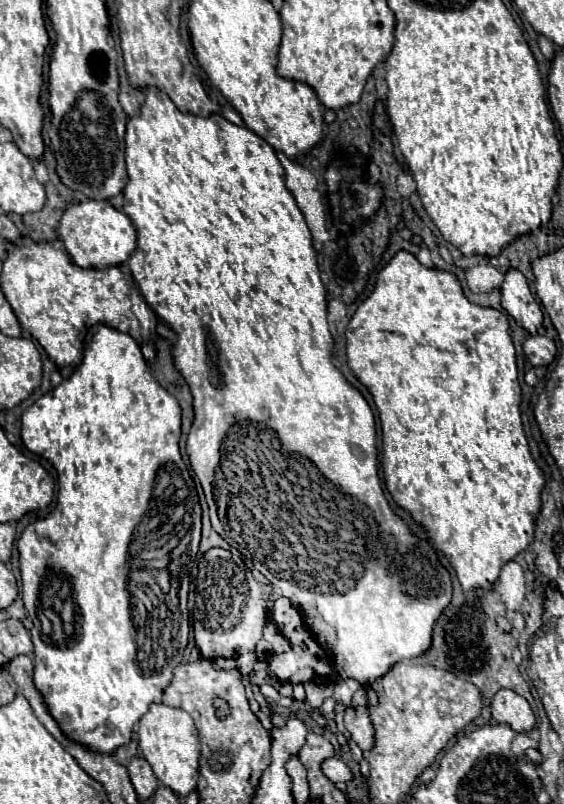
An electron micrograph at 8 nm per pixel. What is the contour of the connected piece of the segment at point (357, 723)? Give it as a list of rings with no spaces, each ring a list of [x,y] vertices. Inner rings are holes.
[[[357,706],[345,712],[345,728],[351,732],[353,740],[363,748],[363,752],[369,752],[375,742],[375,730],[369,718],[367,706]]]

